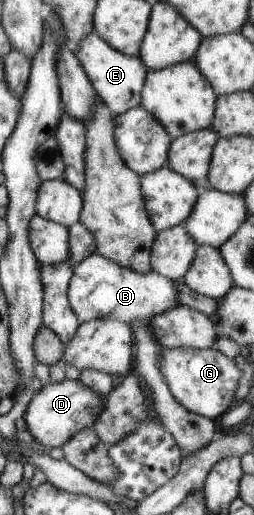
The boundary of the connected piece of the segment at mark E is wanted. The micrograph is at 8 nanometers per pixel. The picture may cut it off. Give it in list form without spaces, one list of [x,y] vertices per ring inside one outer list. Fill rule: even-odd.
[[[95,30],[87,33],[75,47],[71,48],[96,92],[97,98],[110,110],[113,118],[140,104],[140,92],[147,69],[138,56],[127,56],[111,48],[104,40],[101,40]]]

